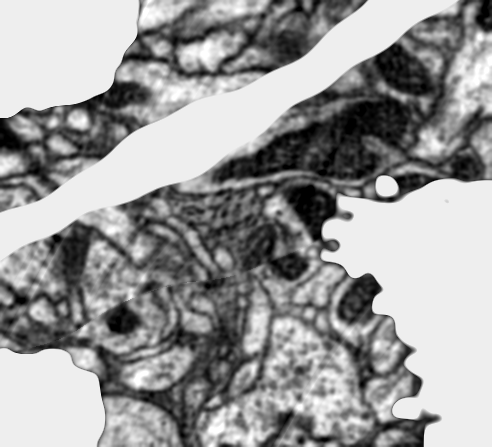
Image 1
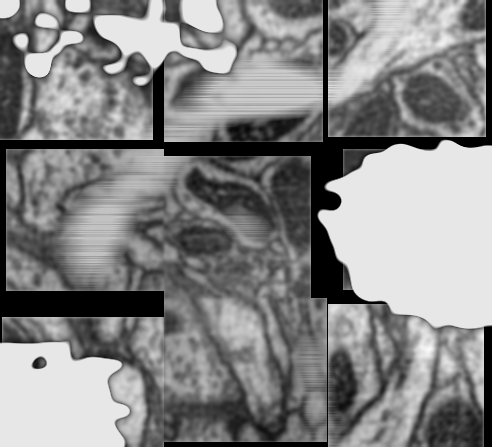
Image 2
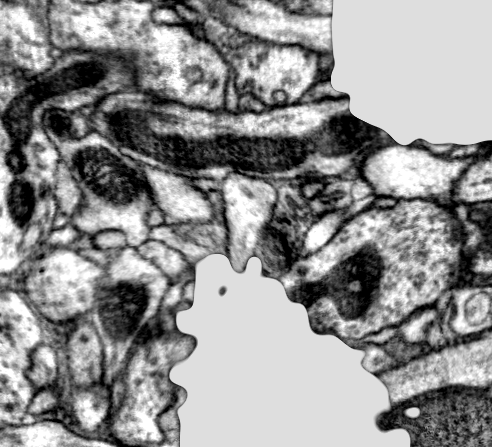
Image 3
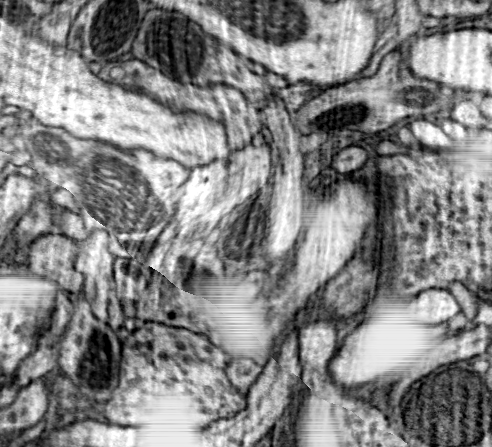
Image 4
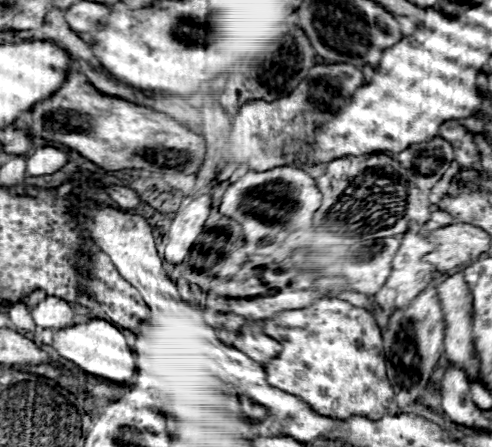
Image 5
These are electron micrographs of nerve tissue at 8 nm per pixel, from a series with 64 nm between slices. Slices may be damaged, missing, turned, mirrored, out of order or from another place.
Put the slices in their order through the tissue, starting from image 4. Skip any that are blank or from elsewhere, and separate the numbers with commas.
4, 5, 2, 1, 3

